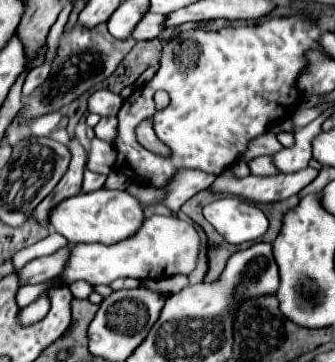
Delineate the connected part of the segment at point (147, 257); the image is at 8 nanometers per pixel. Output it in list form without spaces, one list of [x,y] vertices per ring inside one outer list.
[[[154,215],[150,219],[144,219],[142,227],[134,235],[130,235],[118,243],[112,243],[112,245],[104,245],[104,243],[74,245],[70,249],[70,257],[68,257],[62,273],[56,279],[52,279],[52,285],[34,303],[30,303],[28,307],[22,307],[18,311],[18,323],[22,327],[28,327],[28,325],[42,321],[50,309],[50,299],[48,299],[50,289],[60,287],[60,285],[70,285],[78,279],[88,281],[90,285],[98,285],[98,283],[108,285],[110,281],[114,281],[118,277],[134,277],[134,279],[146,281],[146,279],[162,279],[164,275],[170,277],[176,273],[188,275],[196,267],[198,249],[200,249],[198,231],[194,229],[194,225],[178,219],[176,215],[168,215],[168,217]]]

